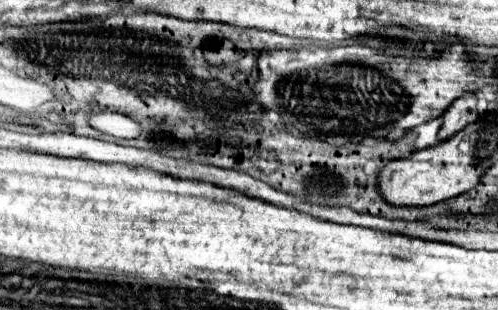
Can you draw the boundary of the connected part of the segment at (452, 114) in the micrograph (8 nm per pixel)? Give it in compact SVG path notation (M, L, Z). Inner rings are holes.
M461 96L459 100L453 100L451 106L445 112L445 122L439 132L439 140L451 138L455 132L465 128L469 122L473 122L477 116L477 96Z

